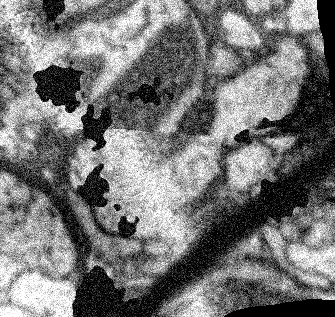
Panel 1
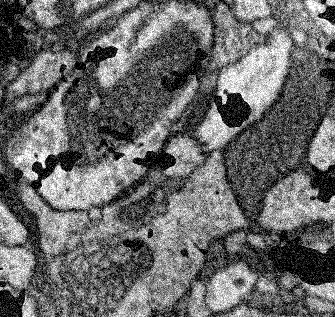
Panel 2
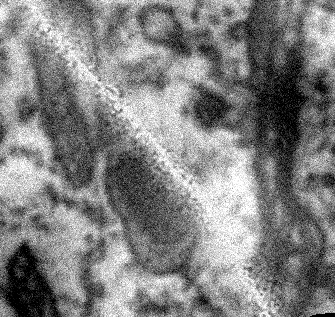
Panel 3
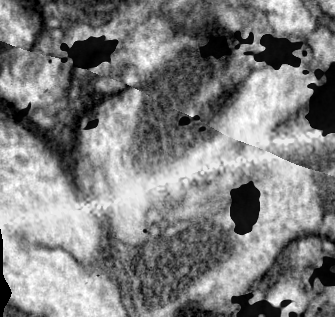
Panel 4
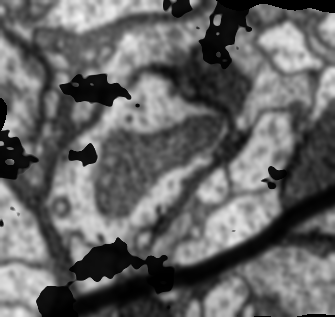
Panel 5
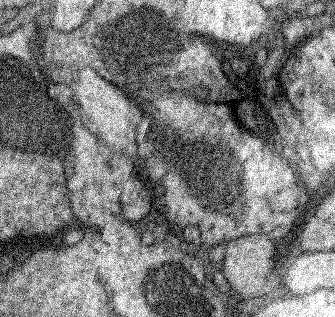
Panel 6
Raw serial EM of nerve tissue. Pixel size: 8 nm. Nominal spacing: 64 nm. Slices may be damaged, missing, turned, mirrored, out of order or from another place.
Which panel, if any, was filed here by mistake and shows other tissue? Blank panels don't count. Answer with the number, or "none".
3

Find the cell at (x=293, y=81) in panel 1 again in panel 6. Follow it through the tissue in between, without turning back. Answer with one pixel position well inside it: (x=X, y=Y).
(x=105, y=108)

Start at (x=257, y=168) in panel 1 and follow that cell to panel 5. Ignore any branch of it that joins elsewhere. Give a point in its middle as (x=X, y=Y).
(x=213, y=189)

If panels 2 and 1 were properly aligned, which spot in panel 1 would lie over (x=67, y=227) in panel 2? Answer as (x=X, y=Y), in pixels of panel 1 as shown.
(x=111, y=256)

